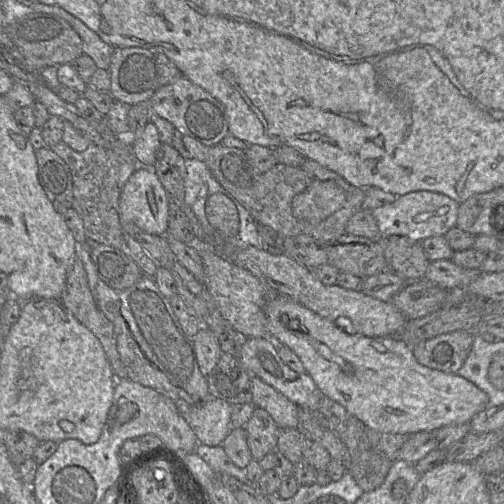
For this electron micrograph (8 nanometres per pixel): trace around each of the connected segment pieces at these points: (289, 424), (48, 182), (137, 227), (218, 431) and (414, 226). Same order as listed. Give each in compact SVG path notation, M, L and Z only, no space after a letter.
M251 376L251 392L255 407L267 411L279 429L299 428L300 408L283 394L255 376Z
M49 147L35 151L40 184L55 211L64 215L73 203L73 180L67 164Z
M138 166L122 188L119 198L119 218L124 234L134 236L145 232L165 236L168 228L170 197L152 168Z
M209 398L200 405L190 405L184 400L176 400L180 414L195 433L199 444L220 446L231 429L232 405Z
M418 190L400 195L392 203L371 210L375 218L379 236L405 236L412 240L422 241L432 236L445 235L456 225L459 203L445 194Z

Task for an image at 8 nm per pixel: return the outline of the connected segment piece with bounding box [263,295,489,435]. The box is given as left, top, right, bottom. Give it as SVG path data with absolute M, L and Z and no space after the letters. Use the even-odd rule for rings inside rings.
M275 295L264 306L268 337L289 347L301 360L321 393L342 405L368 428L410 435L457 424L467 424L489 406L488 395L457 373L446 373L421 365L412 347L397 336L351 335L330 320L284 295Z

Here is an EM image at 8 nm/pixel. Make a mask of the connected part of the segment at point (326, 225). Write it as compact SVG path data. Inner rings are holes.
M175 131L171 146L184 159L197 159L205 163L216 181L249 212L256 223L271 227L283 239L305 235L320 244L328 244L345 233L349 219L362 209L365 188L350 186L345 202L337 211L320 223L311 224L296 218L292 212L293 198L313 181L301 168L277 163L263 174L255 173L243 150L221 144L206 146L179 131Z

